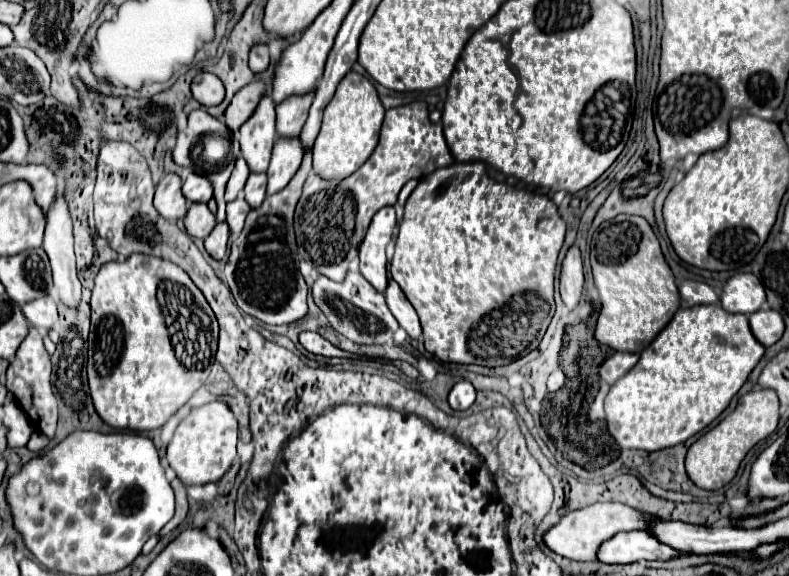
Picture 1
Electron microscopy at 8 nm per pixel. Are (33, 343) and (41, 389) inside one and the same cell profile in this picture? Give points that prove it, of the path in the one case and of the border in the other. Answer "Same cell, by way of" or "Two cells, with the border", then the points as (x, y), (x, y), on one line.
Same cell, by way of (36, 367)

